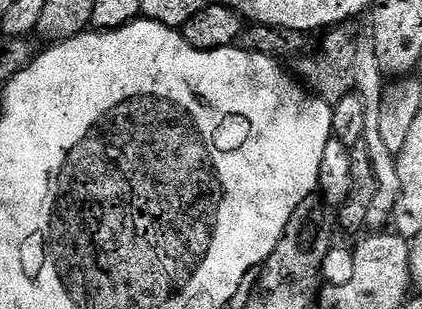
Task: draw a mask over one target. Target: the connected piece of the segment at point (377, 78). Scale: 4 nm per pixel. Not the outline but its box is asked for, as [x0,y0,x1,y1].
[355,42,401,230]

